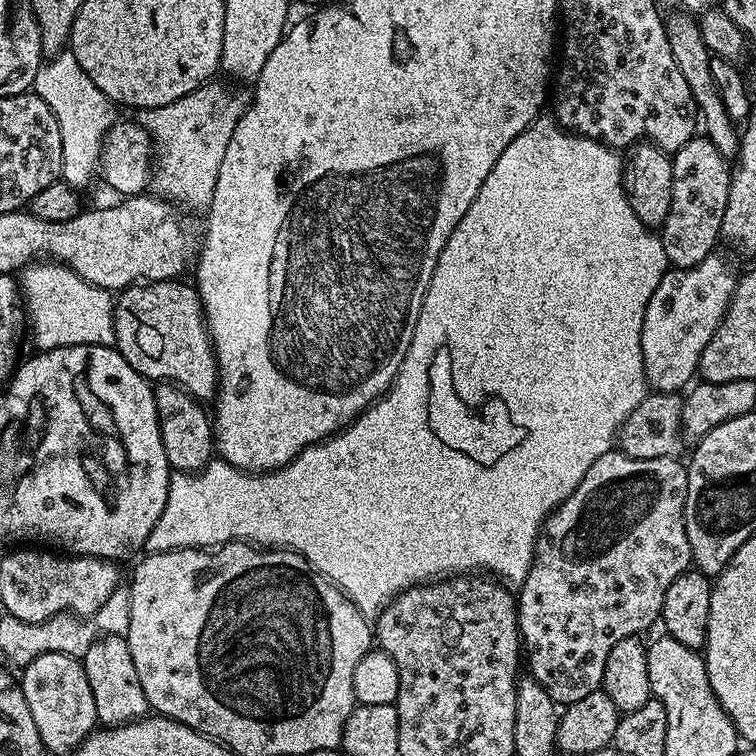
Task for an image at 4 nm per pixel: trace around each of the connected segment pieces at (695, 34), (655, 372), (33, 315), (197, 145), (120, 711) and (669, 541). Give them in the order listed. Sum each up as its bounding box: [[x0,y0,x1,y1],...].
[[667,15,740,158],[642,254,738,393],[18,262,115,349],[138,83,246,209],[82,636,149,725],[518,450,692,706]]

